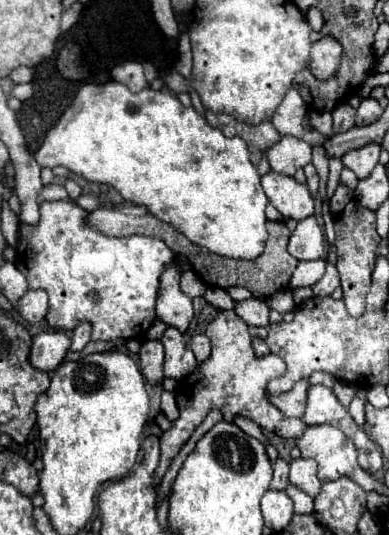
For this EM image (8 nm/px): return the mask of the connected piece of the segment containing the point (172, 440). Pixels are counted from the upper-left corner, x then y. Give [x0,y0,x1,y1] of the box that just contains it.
[154,310,306,486]

